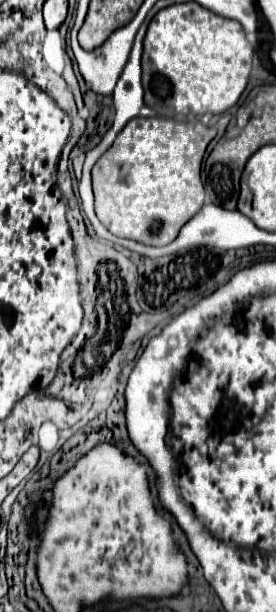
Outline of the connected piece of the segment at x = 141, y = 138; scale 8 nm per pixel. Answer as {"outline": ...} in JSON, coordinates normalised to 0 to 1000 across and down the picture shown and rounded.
{"outline":[[[493,191],[420,224],[406,240],[348,263],[333,276],[333,306],[348,351],[420,387],[507,394],[529,400],[623,397],[652,371],[725,345],[739,332],[739,302],[725,296],[725,266],[783,211],[725,198],[630,198],[594,191]]]}

